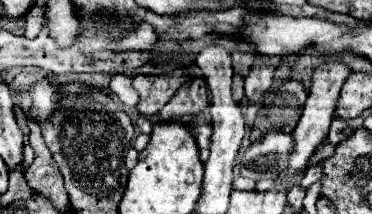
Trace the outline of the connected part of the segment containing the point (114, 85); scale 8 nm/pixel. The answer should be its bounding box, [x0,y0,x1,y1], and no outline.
[110,75,138,107]

